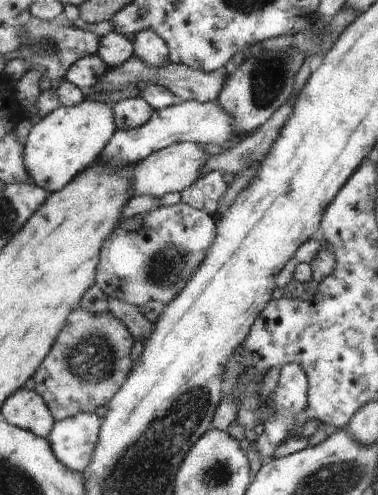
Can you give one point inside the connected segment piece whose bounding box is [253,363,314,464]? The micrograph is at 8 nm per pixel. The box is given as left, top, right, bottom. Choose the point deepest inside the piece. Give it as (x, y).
(290, 400)

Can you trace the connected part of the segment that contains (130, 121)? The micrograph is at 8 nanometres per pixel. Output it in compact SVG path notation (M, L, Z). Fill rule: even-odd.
M142 96L124 99L114 107L120 129L137 129L146 126L156 112L154 106Z

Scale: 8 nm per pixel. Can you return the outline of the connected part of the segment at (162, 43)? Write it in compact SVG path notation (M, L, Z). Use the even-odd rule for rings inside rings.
M144 30L135 38L137 56L152 68L162 68L172 63L171 48L163 36L156 30Z

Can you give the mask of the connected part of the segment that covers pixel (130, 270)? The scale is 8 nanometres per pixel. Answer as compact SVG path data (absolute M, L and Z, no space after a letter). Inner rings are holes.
M188 202L169 207L162 206L146 216L124 218L120 228L104 244L97 284L100 284L110 297L139 307L150 300L158 300L164 307L170 306L184 292L192 276L200 270L204 260L208 258L208 252L216 236L218 236L216 219Z

